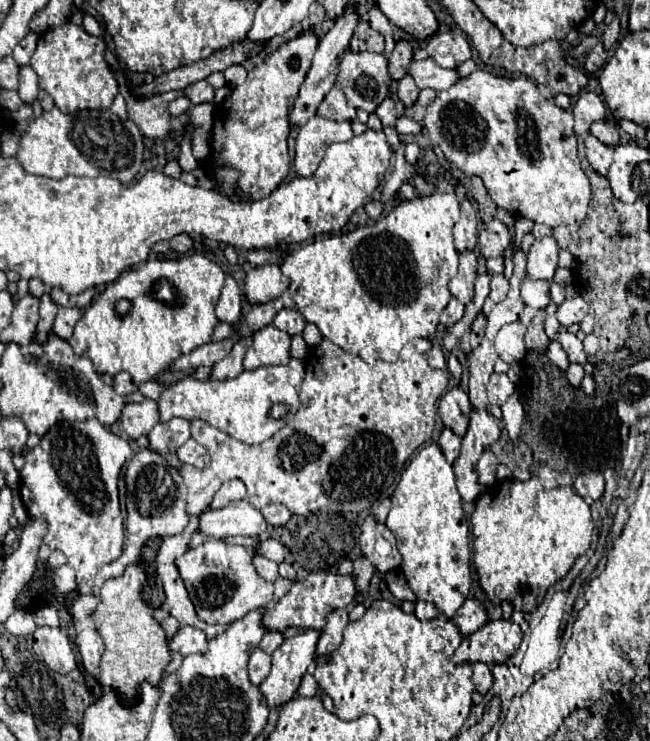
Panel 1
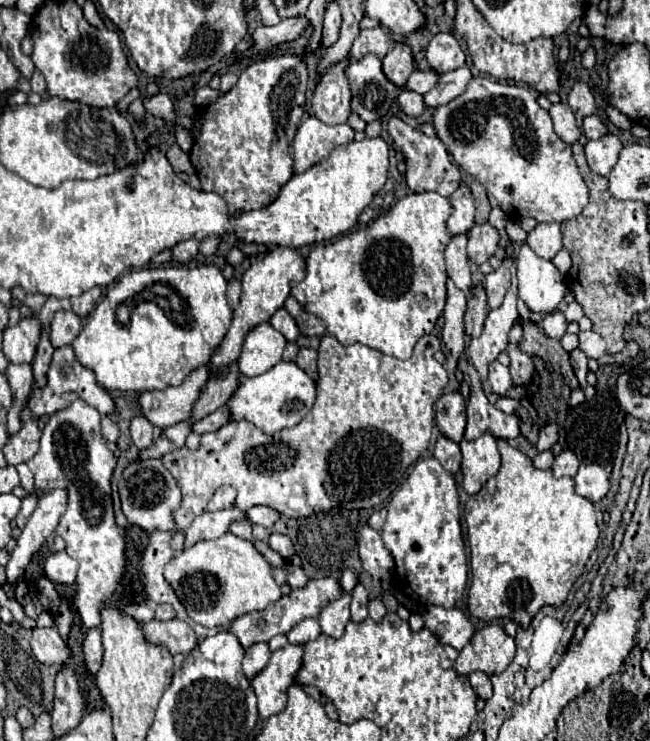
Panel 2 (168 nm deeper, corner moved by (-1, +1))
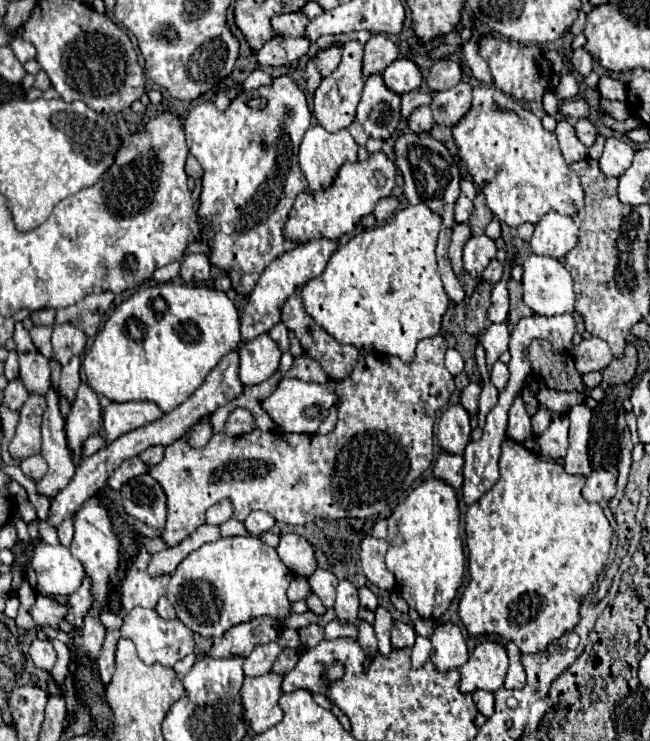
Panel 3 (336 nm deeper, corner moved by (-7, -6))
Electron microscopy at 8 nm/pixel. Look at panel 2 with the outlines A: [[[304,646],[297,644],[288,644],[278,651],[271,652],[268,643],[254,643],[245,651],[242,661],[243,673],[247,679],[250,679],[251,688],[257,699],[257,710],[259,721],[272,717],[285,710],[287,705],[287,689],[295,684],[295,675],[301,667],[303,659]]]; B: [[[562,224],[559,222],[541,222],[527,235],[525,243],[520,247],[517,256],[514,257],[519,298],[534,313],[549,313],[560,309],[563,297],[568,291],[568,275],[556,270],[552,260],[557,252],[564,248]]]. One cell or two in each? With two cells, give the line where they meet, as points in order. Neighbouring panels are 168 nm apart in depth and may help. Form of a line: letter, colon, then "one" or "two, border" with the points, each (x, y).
A: two, border (272, 652), (266, 664), (250, 679)
B: two, border (524, 243), (537, 255), (551, 260)

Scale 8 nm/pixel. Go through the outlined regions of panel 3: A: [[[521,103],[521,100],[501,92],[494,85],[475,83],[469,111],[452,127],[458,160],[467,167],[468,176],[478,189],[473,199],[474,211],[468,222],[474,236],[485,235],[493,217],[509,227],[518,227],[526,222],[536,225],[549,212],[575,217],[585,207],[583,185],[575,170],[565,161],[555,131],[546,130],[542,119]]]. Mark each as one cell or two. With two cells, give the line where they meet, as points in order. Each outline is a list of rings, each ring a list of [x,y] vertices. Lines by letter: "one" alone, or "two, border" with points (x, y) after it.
A: two, border (478, 191), (483, 194), (485, 203), (494, 216)

